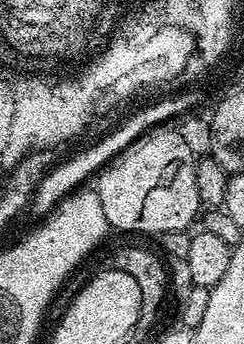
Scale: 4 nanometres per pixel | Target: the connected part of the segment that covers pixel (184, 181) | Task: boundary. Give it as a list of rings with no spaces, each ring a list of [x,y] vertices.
[[[156,127],[149,130],[96,174],[95,193],[101,199],[105,212],[111,215],[114,230],[122,229],[125,233],[177,233],[196,219],[200,209],[202,212],[203,202],[197,186],[198,154],[193,154],[183,134],[169,128]]]

